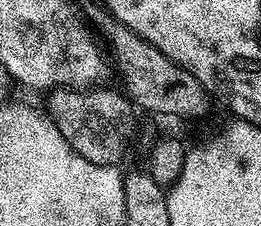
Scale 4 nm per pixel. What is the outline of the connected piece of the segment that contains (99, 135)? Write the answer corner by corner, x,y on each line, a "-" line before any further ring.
56,88
47,95
46,113
62,132
66,144
94,164
116,166
124,158
136,134
136,114
131,102
119,89

